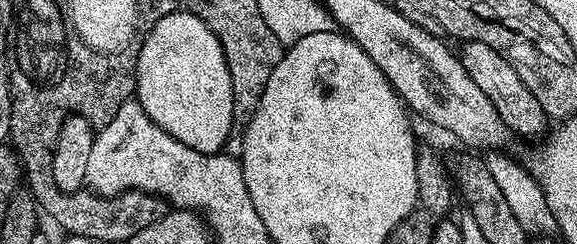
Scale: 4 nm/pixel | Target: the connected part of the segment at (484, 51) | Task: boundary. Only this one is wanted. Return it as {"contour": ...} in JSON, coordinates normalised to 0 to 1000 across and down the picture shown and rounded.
{"contour":[[[809,164],[797,184],[795,225],[816,336],[823,336],[823,352],[830,352],[830,369],[837,369],[844,402],[851,402],[851,434],[858,434],[865,484],[880,516],[884,545],[931,557],[938,537],[939,545],[946,537],[948,480],[941,434],[934,434],[934,402],[927,402],[927,385],[913,369],[906,320],[893,303],[893,270],[886,270],[886,254],[879,254],[879,238],[865,221],[865,205],[844,189],[844,172]]]}

